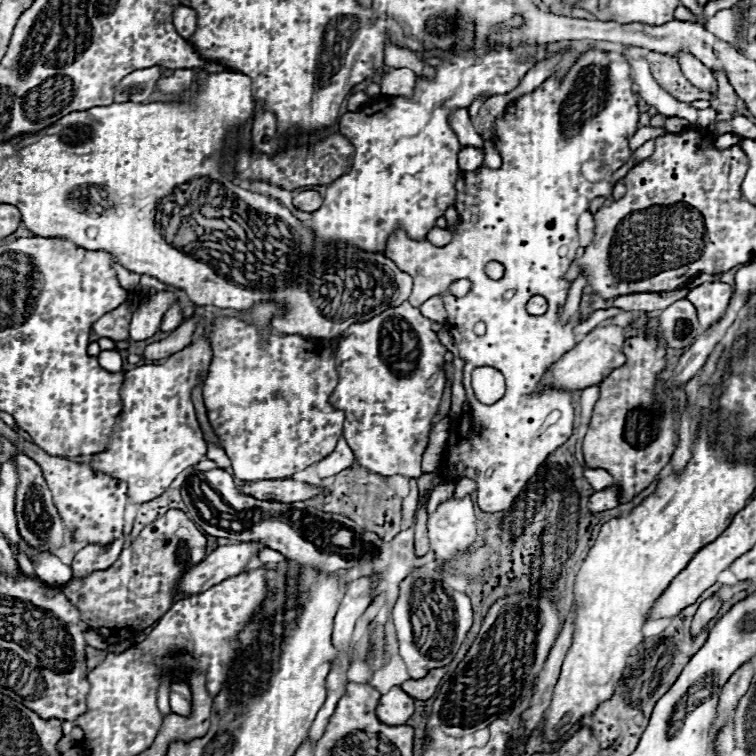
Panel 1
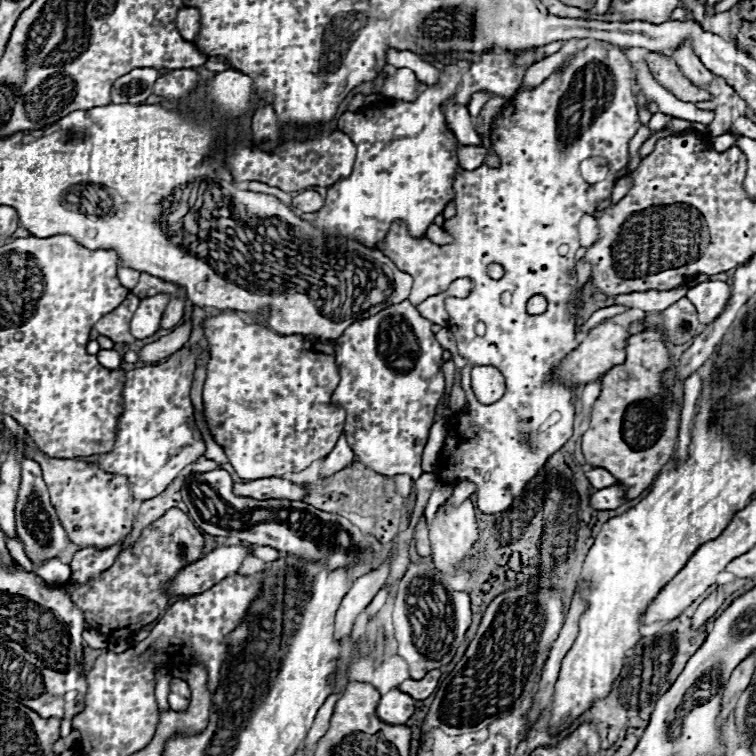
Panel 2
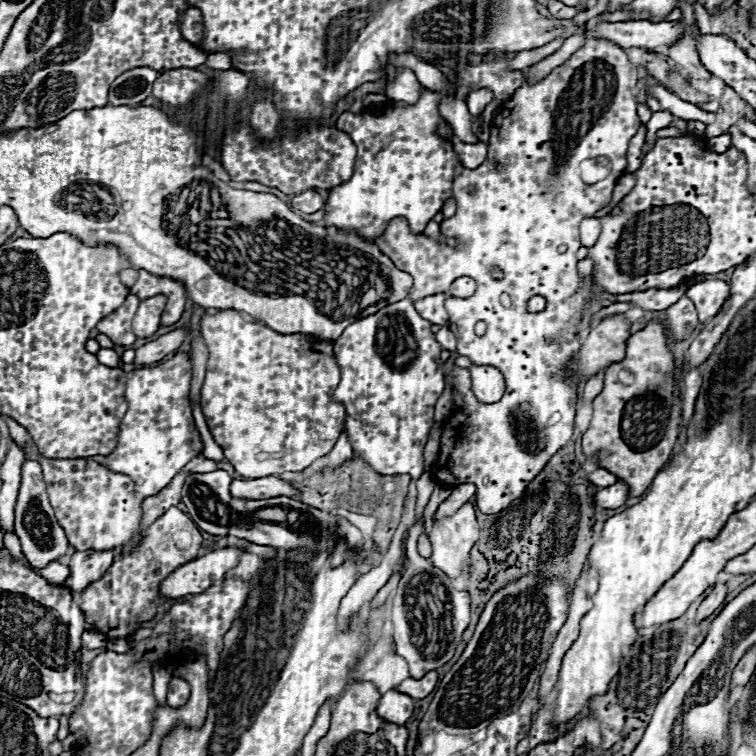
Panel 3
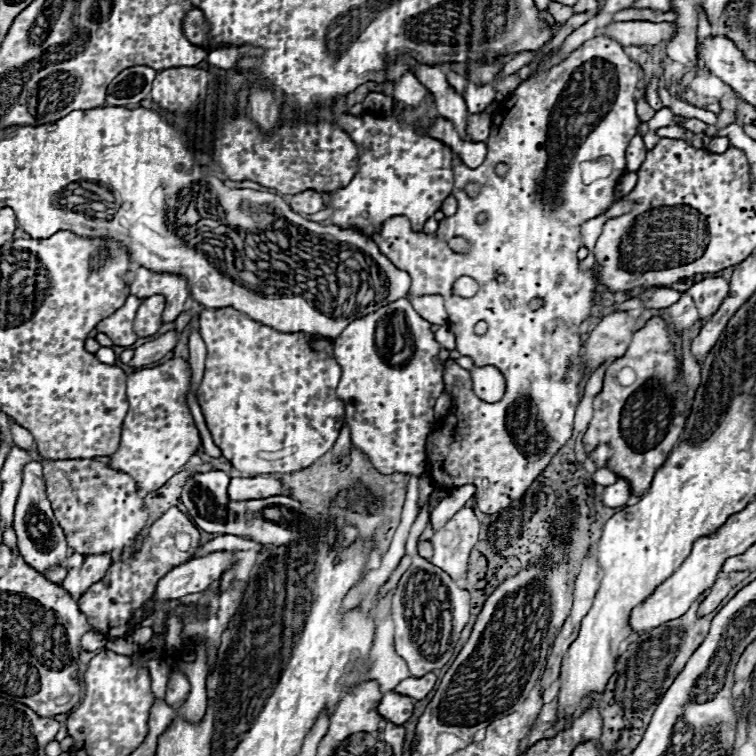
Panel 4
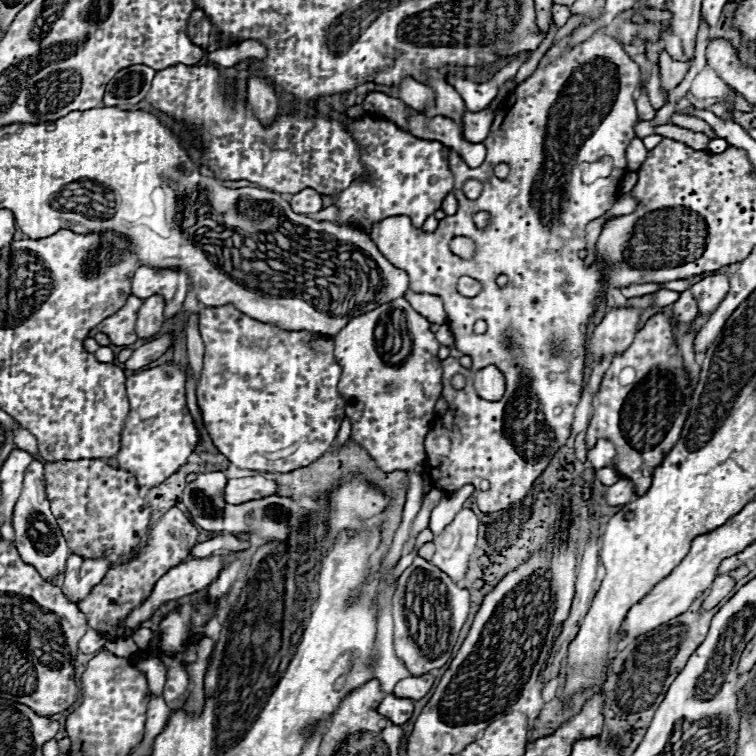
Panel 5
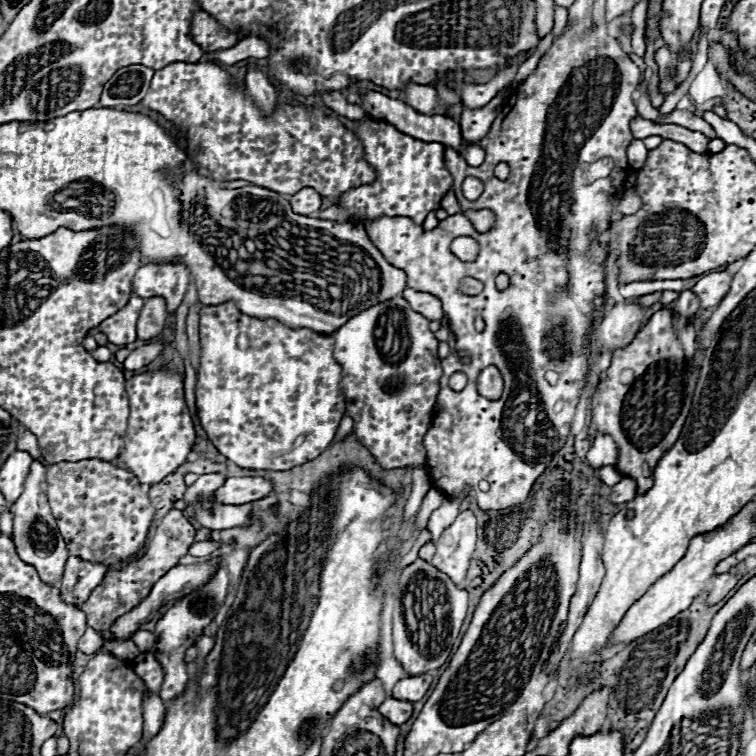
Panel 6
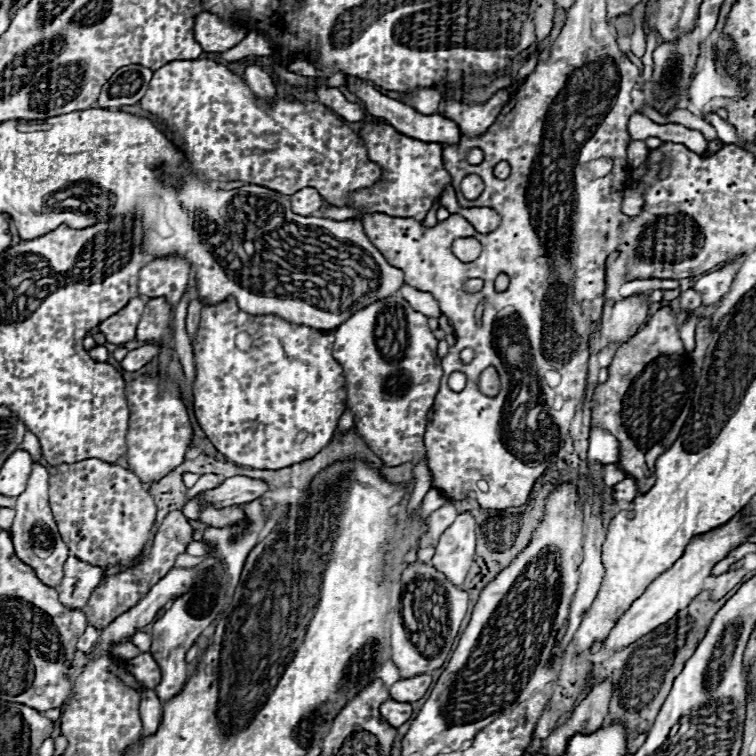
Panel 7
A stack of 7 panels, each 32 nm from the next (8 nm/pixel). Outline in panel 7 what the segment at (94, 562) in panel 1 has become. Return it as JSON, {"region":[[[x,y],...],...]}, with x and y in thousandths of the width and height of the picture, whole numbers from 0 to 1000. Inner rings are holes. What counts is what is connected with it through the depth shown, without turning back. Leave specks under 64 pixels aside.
{"region":[[[90,735],[85,746],[85,765],[77,775],[79,796],[90,804],[106,807],[116,796],[124,778],[132,772],[138,757],[140,754],[132,749],[111,746],[108,741],[101,741],[101,735]]]}

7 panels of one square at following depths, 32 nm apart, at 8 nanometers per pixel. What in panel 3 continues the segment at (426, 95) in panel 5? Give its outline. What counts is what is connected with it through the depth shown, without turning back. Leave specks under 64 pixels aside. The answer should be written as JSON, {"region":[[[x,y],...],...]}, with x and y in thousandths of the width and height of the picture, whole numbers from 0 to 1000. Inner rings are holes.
{"region":[[[534,90],[529,93],[519,106],[511,108],[511,122],[513,130],[524,135],[537,135],[537,138],[550,138],[556,130],[556,108],[550,106],[548,95]]]}

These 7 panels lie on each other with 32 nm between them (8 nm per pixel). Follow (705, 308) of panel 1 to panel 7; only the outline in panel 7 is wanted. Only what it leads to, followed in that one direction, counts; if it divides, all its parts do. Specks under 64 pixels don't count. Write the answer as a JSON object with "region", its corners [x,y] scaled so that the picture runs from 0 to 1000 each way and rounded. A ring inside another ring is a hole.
{"region":[[[960,349],[952,357],[931,362],[918,376],[921,386],[926,386],[926,392],[929,392],[929,402],[942,405],[942,402],[952,399],[958,394],[958,389],[966,384],[966,376],[968,376],[971,365],[974,365],[974,360],[968,360],[968,349]]]}

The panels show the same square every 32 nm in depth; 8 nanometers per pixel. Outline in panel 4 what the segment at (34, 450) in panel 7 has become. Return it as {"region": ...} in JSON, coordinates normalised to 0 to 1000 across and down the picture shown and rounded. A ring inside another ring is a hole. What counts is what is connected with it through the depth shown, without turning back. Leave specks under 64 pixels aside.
{"region":[[[16,558],[16,579],[19,579],[21,590],[26,590],[29,595],[48,595],[48,585],[45,585],[42,574],[34,566],[24,563],[21,558]]]}

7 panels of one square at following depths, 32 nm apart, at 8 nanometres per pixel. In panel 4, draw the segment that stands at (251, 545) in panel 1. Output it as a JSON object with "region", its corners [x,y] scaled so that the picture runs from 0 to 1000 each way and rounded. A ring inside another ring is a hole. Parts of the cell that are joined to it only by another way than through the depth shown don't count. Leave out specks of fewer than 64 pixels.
{"region":[[[288,728],[267,738],[254,738],[230,754],[225,754],[206,778],[204,794],[198,799],[214,799],[217,794],[235,794],[246,786],[270,783],[278,772],[288,770],[291,762],[312,746],[307,728]]]}

